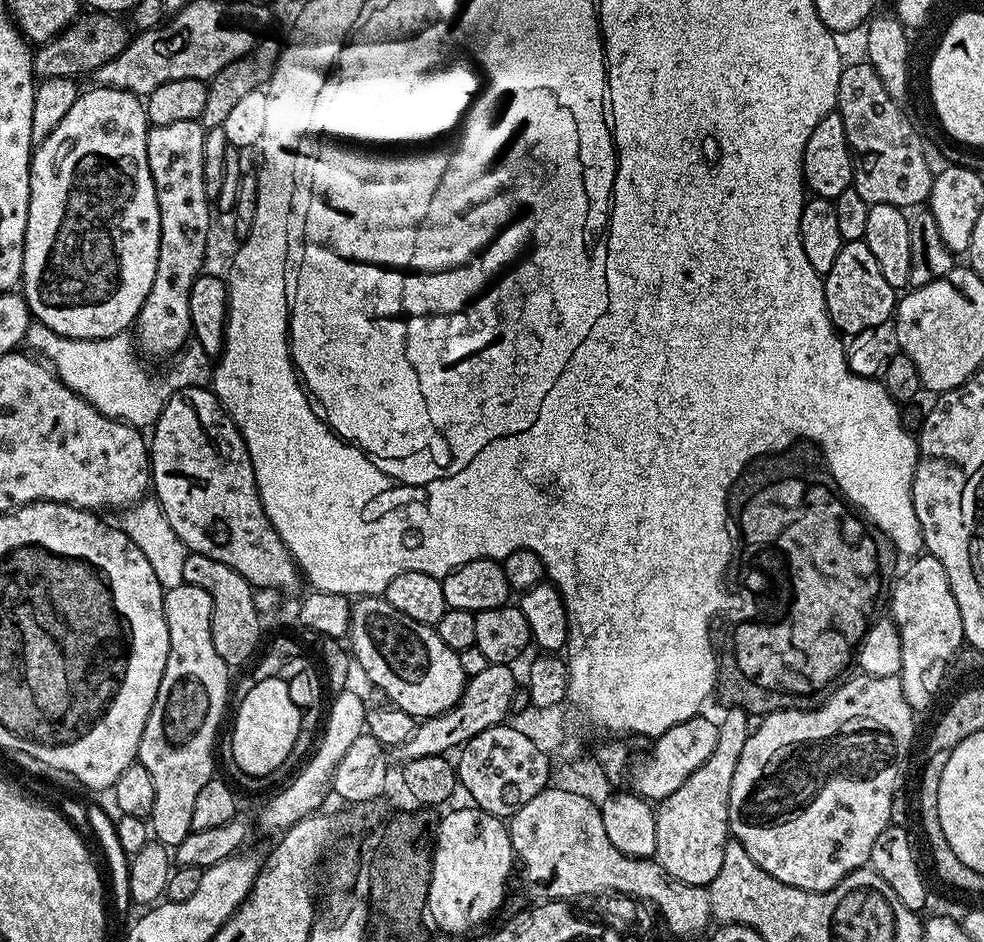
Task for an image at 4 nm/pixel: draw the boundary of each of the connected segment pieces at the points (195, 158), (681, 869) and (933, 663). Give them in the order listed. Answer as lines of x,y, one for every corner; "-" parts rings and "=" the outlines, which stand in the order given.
199,120
157,124
148,129
146,158
158,198
160,245
154,286
150,286
150,294
146,294
146,302
136,315
134,325
135,347
148,356
172,356
180,352
192,336
190,286
201,275
203,268
200,267
208,252
208,227
212,224
202,158
205,131
=
739,710
732,713
727,721
720,725
718,730
718,742
710,758
670,794
670,798
659,801
656,808
656,829
658,830
658,842
656,843
655,861
661,864
667,876
681,880
683,884
706,886
722,870
722,854
730,839
728,831
728,803
730,802
730,782
734,782
734,770
738,770
738,758
742,758
742,750
746,747
750,731
749,713
=
921,554
909,564
912,565
892,588
890,619
896,624
902,646
902,666
898,673
902,694
906,694
913,713
921,714
931,706
940,683
945,682
948,666
960,652
965,638
962,614
958,614
958,602
954,590
950,590
950,578
946,578
946,570
942,570
942,562

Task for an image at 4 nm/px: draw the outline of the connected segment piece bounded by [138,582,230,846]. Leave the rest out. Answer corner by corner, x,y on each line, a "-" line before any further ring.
177,582
164,593
164,617
168,627
170,646
164,673
154,698
154,706
142,730
138,763
146,766
150,782
154,784
154,802
150,813
150,832
161,845
179,846
193,831
194,802
206,782
214,779
212,772
212,743
216,740
216,727
228,700
230,669
218,658
212,637
212,599
202,586

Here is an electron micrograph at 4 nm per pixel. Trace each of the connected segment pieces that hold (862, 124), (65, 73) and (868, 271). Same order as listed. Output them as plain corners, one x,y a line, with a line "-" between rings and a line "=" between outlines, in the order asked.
872,64
841,67
835,111
846,126
848,147
854,153
854,187
870,206
889,204
912,210
931,197
934,177
923,154
925,141
900,107
901,101
886,92
=
95,10
85,14
77,15
76,19
59,32
52,40
47,40
45,44
39,45
32,54
32,75
37,81
49,80
50,78
78,78
82,72
91,73
102,67
106,62
110,62
118,56
128,45
130,39
130,28
127,23
124,24
119,15
109,14
107,12
98,12
=
850,240
845,242
838,250
838,258
834,258
834,266
823,277
824,297
826,298
826,310
832,319
832,325
841,333
849,337
856,338
859,334
871,331
880,323
886,323
893,319
898,303
898,292
886,282
882,270
878,266
878,261
874,259
874,254
870,254
870,246
866,246
863,240

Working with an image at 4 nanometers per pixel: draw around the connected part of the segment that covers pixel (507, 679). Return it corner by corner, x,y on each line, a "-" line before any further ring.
489,664
486,670
482,670
482,674
471,677
465,683
464,692
453,708
437,716
421,719
417,723
416,729
410,734
408,741
399,745
398,752
401,752
401,757
404,760
413,760
427,756
443,756
450,753
451,748
459,749
467,740
474,738
474,734
482,734
482,730
490,730
495,724
505,723
506,717
513,711
512,700
518,687
518,681
516,681
515,674
511,672
512,670
507,664

